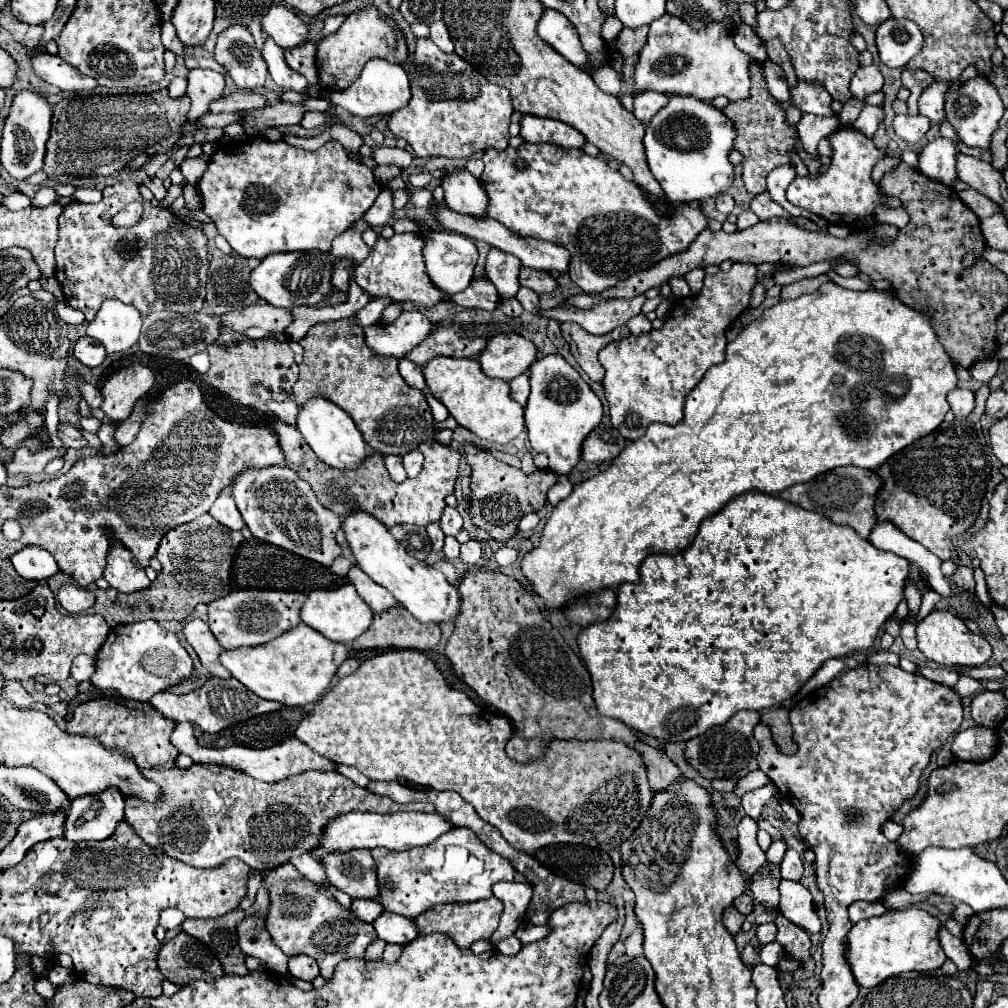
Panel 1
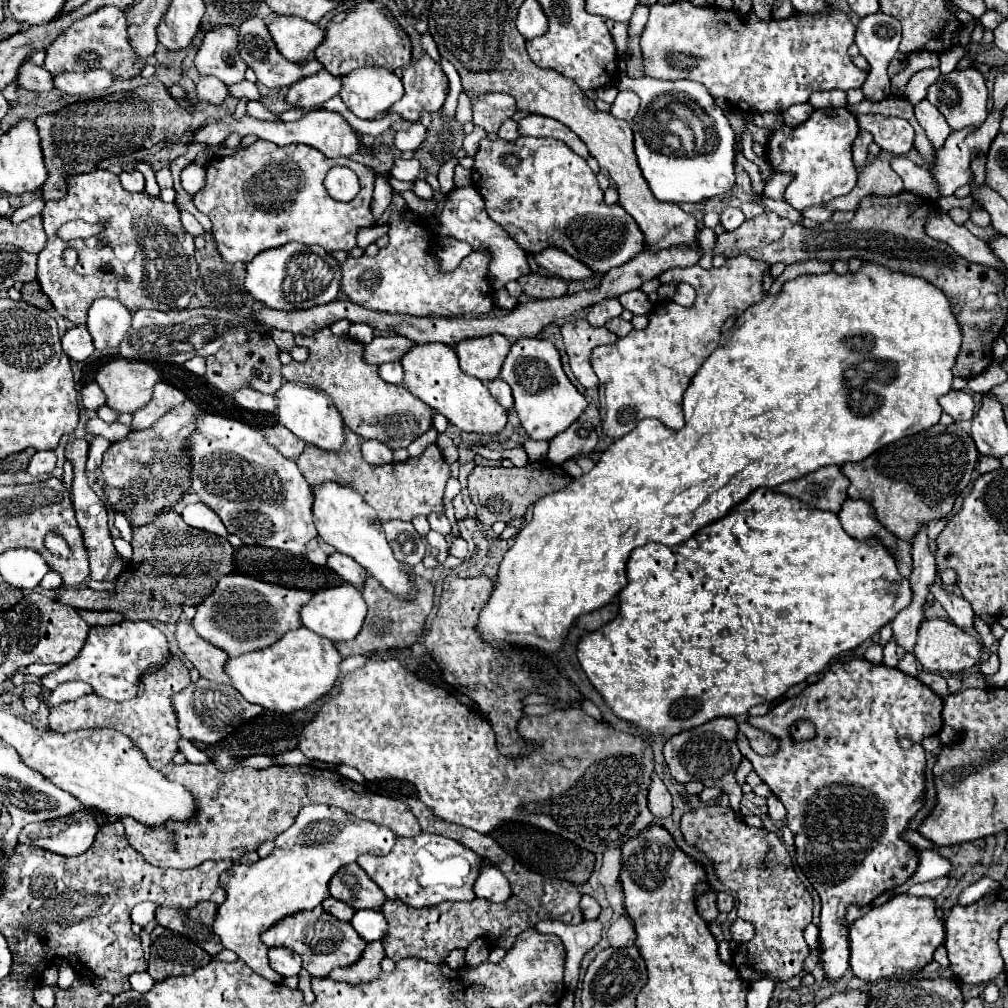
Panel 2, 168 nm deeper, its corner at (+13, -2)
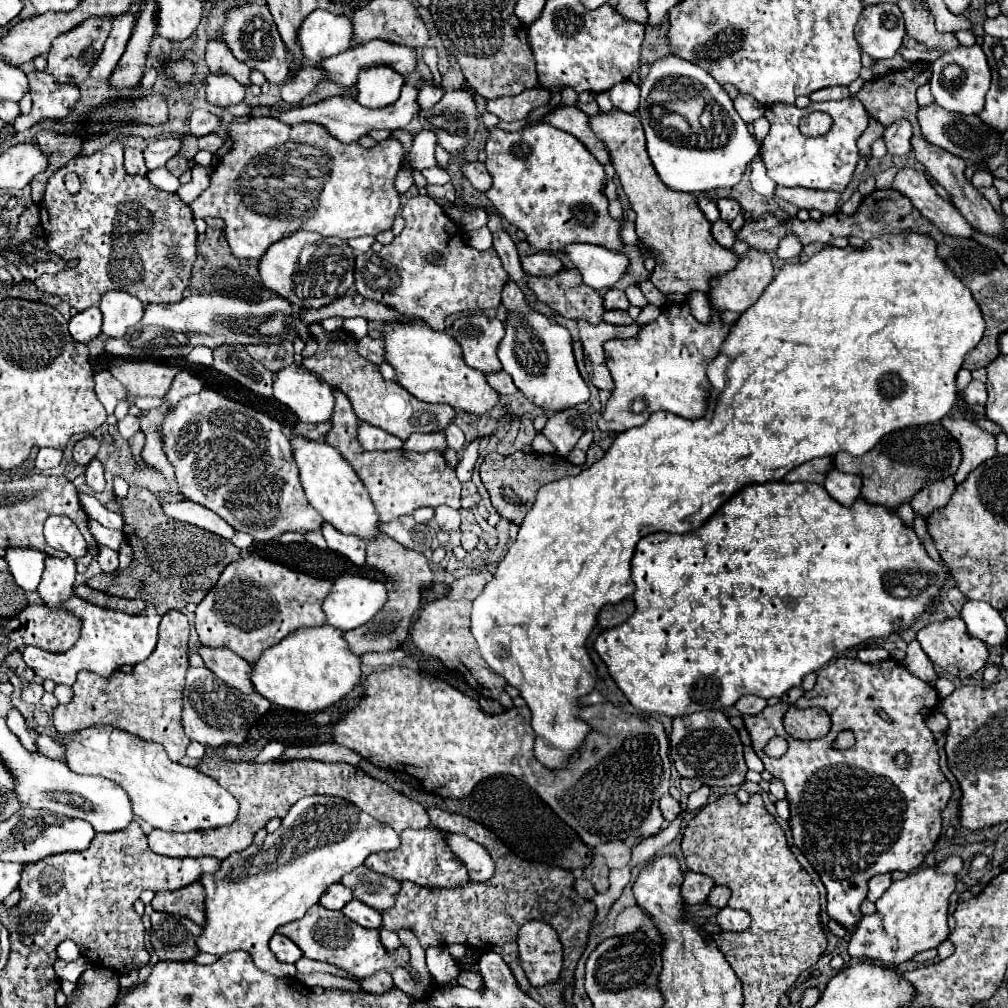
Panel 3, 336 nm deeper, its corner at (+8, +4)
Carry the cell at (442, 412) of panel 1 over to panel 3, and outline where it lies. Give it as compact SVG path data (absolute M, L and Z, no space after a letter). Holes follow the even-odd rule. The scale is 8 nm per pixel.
M449 425L447 429L445 429L445 437L447 437L447 447L449 449L453 449L453 451L461 451L463 447L465 447L465 435L457 429L457 425Z

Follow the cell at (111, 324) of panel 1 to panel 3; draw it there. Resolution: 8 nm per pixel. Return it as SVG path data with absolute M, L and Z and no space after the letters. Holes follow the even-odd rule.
M113 289L103 295L99 309L103 313L103 335L119 337L143 317L145 305L127 291Z

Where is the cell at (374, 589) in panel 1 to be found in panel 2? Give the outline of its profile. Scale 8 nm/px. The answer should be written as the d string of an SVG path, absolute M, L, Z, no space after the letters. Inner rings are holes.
M334 553L328 557L328 567L338 573L344 581L348 581L350 585L362 589L364 581L366 581L366 571L356 563L352 561L348 555L342 555L342 553Z

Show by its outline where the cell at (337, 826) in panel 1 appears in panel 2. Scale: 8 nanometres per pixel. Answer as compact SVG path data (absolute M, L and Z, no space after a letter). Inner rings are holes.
M304 807L294 825L276 839L278 847L268 859L260 859L254 865L236 863L220 875L220 885L226 889L228 895L226 901L218 905L214 933L220 937L226 949L234 951L258 975L266 977L272 983L282 983L282 975L278 975L268 963L268 951L266 945L262 945L260 941L260 933L286 915L320 905L330 895L330 877L342 865L356 861L362 853L386 855L392 851L394 841L396 835L392 829L358 819L338 807Z

